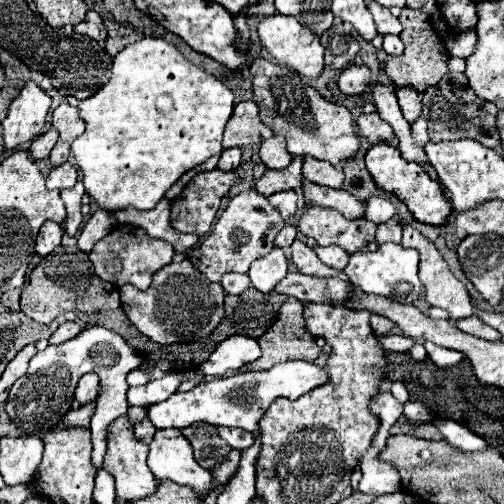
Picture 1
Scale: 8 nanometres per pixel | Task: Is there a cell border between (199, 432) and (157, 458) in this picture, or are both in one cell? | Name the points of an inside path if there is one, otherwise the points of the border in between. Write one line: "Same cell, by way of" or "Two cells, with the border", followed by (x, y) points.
Two cells, with the border (182, 431), (184, 437), (192, 444), (196, 461), (204, 469), (211, 471)

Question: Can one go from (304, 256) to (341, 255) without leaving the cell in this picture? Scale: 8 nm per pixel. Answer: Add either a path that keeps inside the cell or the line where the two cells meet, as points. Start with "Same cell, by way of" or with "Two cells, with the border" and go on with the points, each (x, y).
Two cells, with the border (313, 245), (320, 261), (333, 270), (337, 269), (341, 274)

